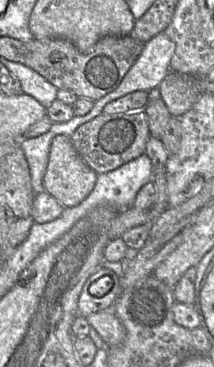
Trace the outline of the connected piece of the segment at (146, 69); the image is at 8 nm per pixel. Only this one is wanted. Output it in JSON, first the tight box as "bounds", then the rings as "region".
{"bounds":[87,32,175,122],"region":[[[160,32],[143,45],[143,50],[115,90],[96,100],[87,114],[87,122],[103,113],[106,104],[134,91],[158,88],[170,71],[175,43]]]}

